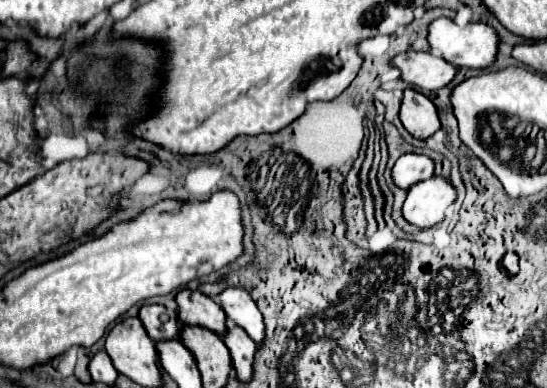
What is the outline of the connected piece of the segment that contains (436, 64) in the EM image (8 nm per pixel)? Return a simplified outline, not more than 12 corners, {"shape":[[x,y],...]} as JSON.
{"shape":[[403,52],[393,58],[405,82],[429,92],[457,76],[441,56]]}

